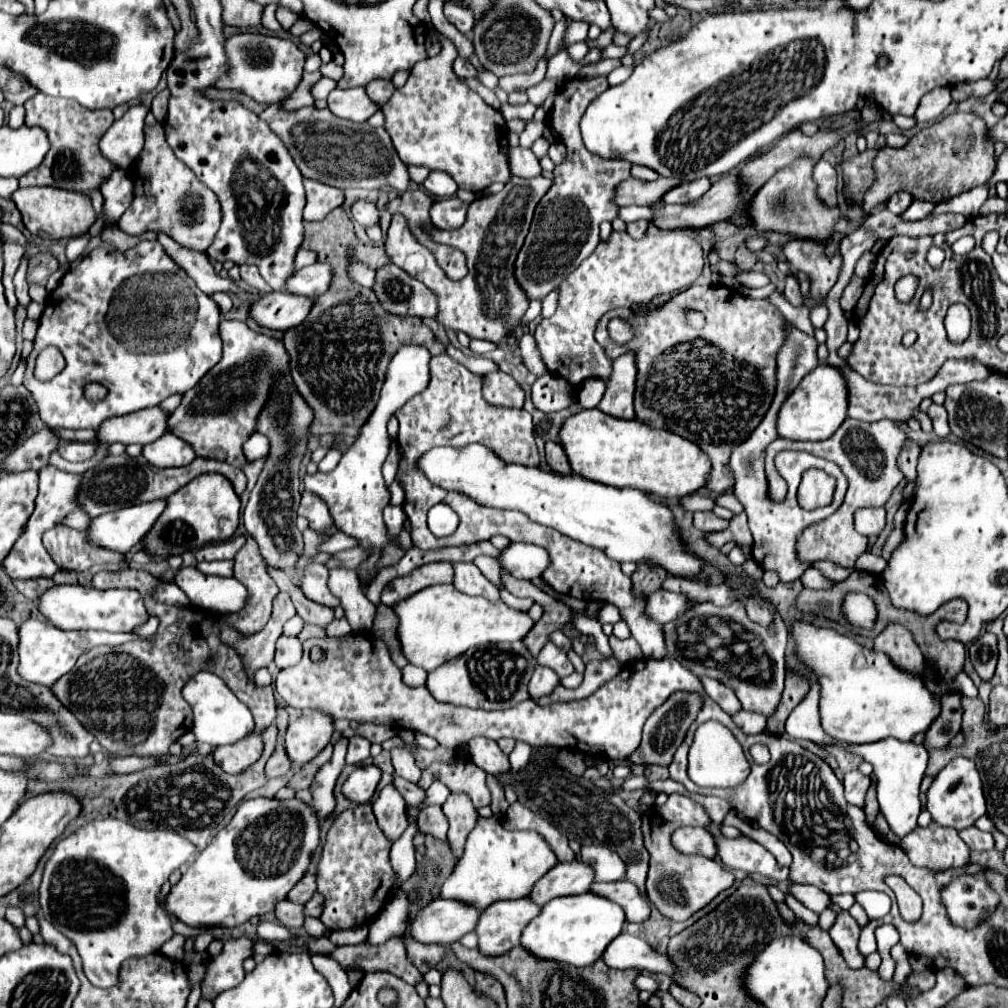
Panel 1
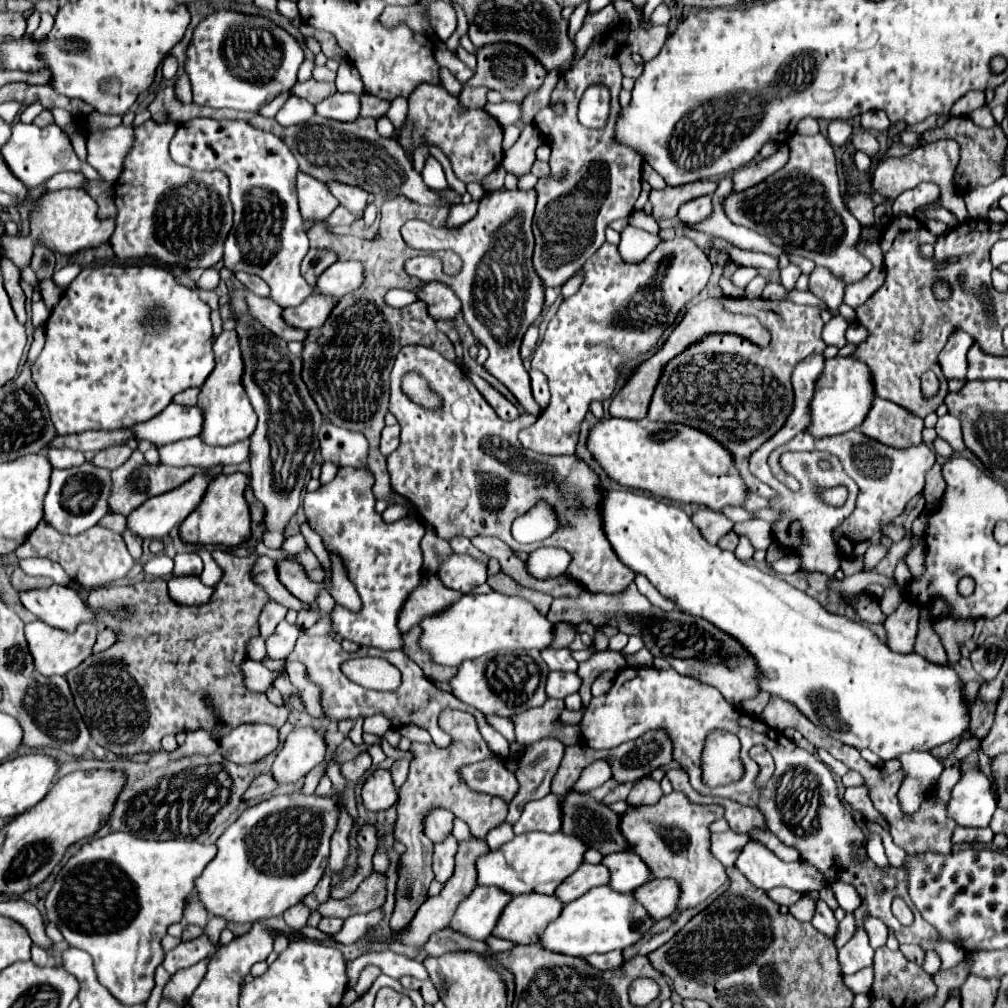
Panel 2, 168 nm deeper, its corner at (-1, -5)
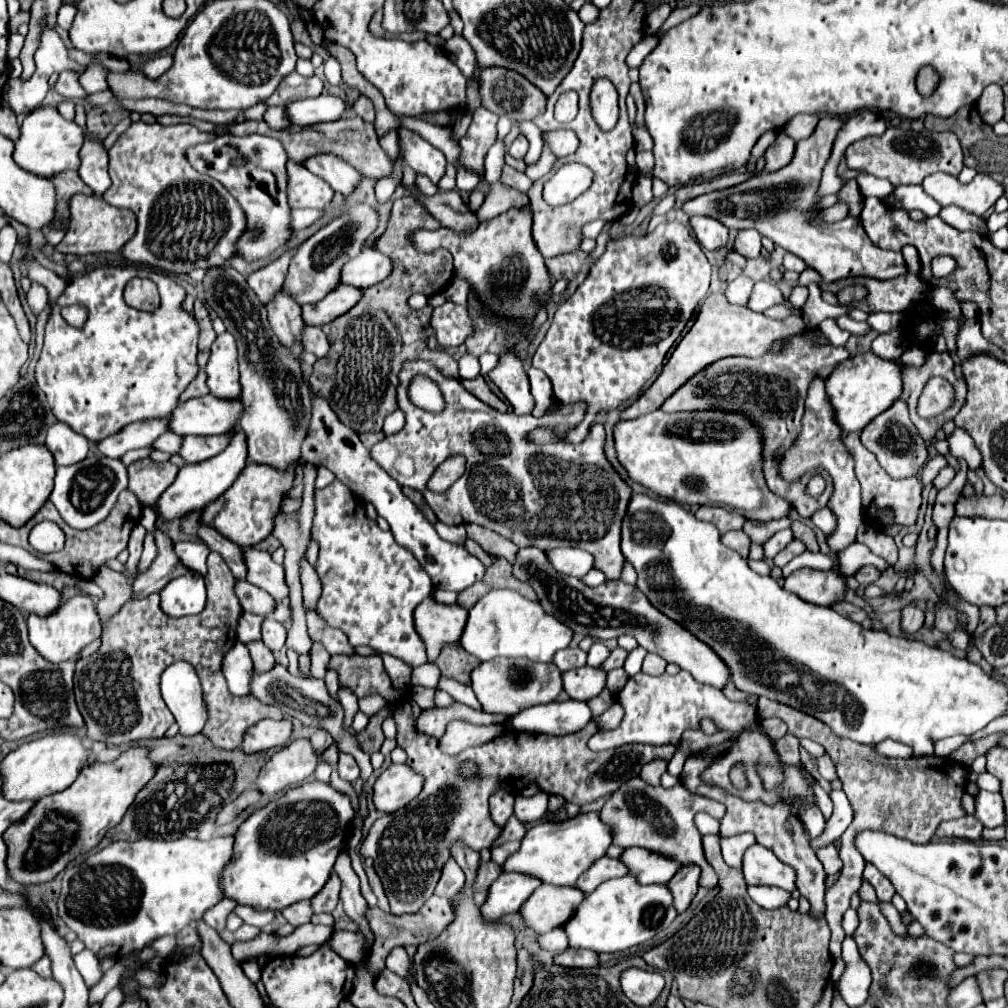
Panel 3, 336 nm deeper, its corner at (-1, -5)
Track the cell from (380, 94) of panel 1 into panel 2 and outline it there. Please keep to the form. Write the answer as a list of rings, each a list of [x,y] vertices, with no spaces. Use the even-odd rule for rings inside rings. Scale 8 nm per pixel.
[[[362,96],[360,100],[360,116],[372,116],[372,118],[380,118],[388,112],[388,102],[376,96]]]

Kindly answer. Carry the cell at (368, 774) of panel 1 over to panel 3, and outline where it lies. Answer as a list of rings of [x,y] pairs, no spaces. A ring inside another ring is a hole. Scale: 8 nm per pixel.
[[[392,764],[386,768],[374,784],[374,806],[380,812],[396,812],[414,800],[422,790],[422,778],[414,774],[406,764]]]

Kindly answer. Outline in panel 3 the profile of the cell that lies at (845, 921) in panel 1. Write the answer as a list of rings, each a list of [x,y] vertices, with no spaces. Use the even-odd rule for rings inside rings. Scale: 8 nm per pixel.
[[[690,756],[684,764],[684,770],[680,774],[680,782],[690,790],[690,792],[698,792],[702,796],[708,796],[708,798],[714,798],[718,802],[724,802],[726,806],[726,816],[722,818],[722,826],[720,826],[720,836],[734,836],[734,834],[740,834],[740,832],[752,832],[758,840],[758,844],[770,848],[782,862],[790,864],[792,868],[796,868],[798,872],[798,880],[800,880],[800,894],[810,902],[810,916],[814,920],[820,920],[824,918],[824,868],[820,864],[820,860],[816,858],[816,854],[812,852],[810,844],[808,844],[808,838],[806,838],[806,832],[804,832],[804,826],[794,818],[790,816],[788,812],[788,806],[784,804],[778,804],[778,806],[766,806],[764,802],[746,802],[738,796],[732,796],[720,788],[712,788],[712,786],[706,786],[702,780],[700,780],[700,772],[712,762],[710,756],[704,756],[704,758],[696,758],[696,756]]]

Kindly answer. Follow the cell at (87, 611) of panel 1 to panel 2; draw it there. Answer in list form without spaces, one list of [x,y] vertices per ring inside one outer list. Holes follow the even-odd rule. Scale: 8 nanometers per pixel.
[[[52,584],[50,588],[38,588],[20,592],[22,604],[42,622],[72,632],[80,622],[92,622],[94,610],[68,586]]]

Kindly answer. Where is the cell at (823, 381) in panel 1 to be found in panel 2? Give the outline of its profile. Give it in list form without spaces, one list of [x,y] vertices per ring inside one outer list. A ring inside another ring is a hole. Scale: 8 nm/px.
[[[836,356],[826,360],[824,372],[818,380],[818,390],[812,400],[812,424],[808,432],[812,436],[834,436],[858,428],[872,408],[874,396],[876,390],[872,388],[872,372],[868,372],[868,366],[862,360],[852,356]]]

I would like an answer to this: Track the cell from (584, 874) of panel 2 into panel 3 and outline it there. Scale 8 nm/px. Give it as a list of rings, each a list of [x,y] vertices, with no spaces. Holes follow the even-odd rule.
[[[602,856],[588,868],[588,872],[580,874],[580,878],[576,880],[574,886],[580,888],[584,894],[590,894],[602,882],[606,882],[610,878],[624,876],[624,874],[626,874],[626,868],[624,868],[624,864],[620,864],[620,860],[612,860],[608,856]]]

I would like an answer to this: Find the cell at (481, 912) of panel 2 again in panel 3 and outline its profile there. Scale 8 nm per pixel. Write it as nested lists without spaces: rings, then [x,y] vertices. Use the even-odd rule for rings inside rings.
[[[498,876],[488,890],[486,902],[480,906],[480,918],[484,922],[496,922],[506,914],[518,912],[520,904],[538,886],[536,880],[528,880],[526,876]]]

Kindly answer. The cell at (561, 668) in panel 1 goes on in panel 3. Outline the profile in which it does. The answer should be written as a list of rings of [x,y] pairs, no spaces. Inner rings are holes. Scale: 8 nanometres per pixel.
[[[564,648],[554,654],[554,664],[558,666],[560,672],[572,670],[572,668],[582,668],[586,666],[586,652],[580,648]]]

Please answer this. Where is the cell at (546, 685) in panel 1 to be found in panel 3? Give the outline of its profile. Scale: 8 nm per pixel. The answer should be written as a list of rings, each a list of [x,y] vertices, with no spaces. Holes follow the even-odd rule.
[[[576,668],[562,674],[564,692],[574,700],[590,700],[600,694],[606,684],[606,672],[598,668]]]

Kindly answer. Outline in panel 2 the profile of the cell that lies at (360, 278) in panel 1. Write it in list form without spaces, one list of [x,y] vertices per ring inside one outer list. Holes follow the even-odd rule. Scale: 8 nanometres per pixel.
[[[390,290],[386,294],[386,302],[392,306],[408,306],[408,304],[414,304],[416,300],[418,300],[418,296],[408,290]]]

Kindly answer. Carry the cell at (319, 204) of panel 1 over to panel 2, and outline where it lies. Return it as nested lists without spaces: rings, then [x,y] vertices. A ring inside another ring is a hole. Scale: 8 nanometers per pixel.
[[[298,172],[298,176],[296,176],[296,190],[298,190],[300,214],[304,218],[324,220],[340,204],[324,182],[320,182],[304,172]]]

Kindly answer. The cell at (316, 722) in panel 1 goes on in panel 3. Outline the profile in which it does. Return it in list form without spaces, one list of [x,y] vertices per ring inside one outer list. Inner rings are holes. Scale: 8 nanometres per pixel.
[[[298,738],[270,756],[258,774],[256,786],[262,794],[274,796],[290,786],[302,784],[314,774],[318,764],[316,750],[308,738]]]

